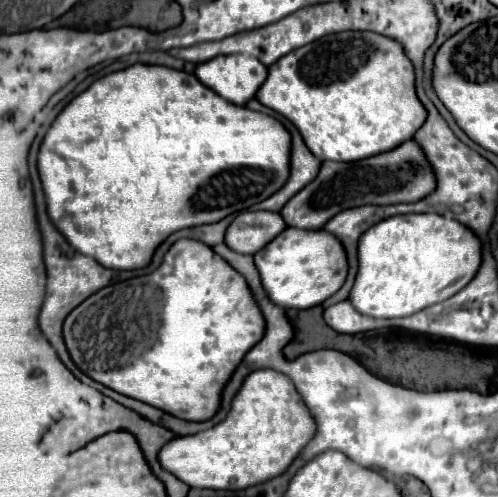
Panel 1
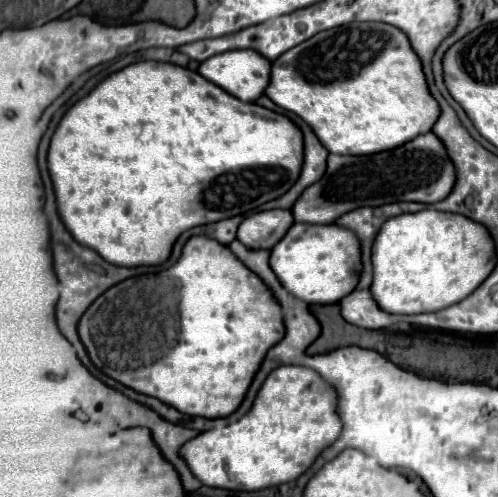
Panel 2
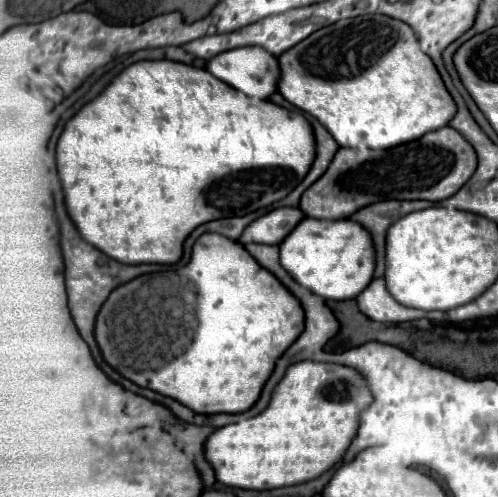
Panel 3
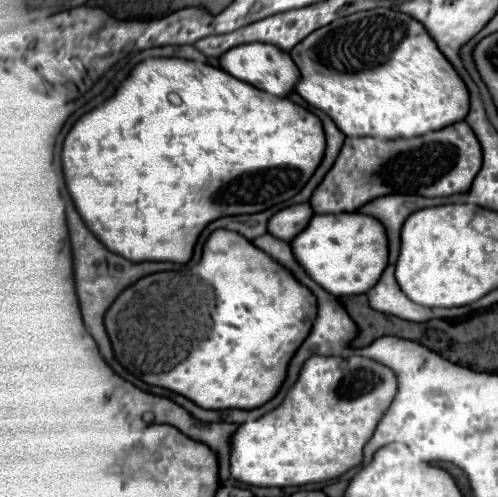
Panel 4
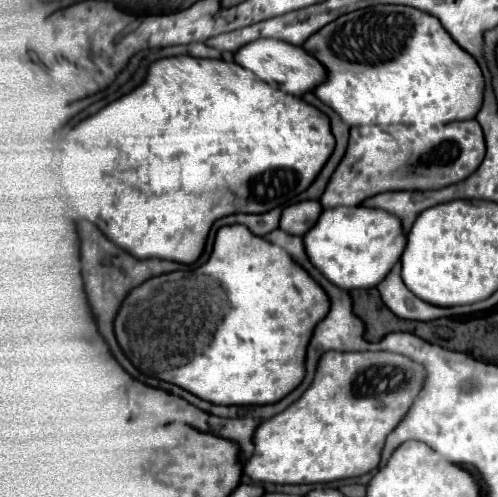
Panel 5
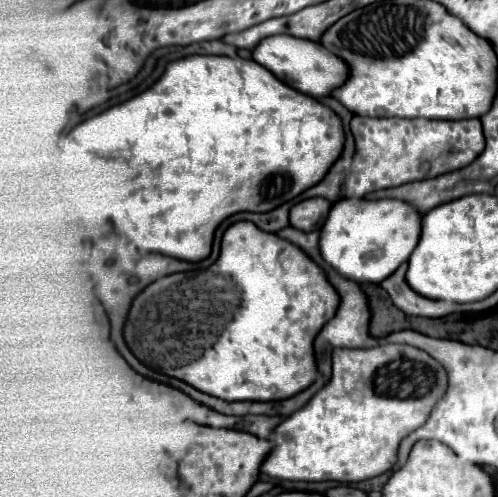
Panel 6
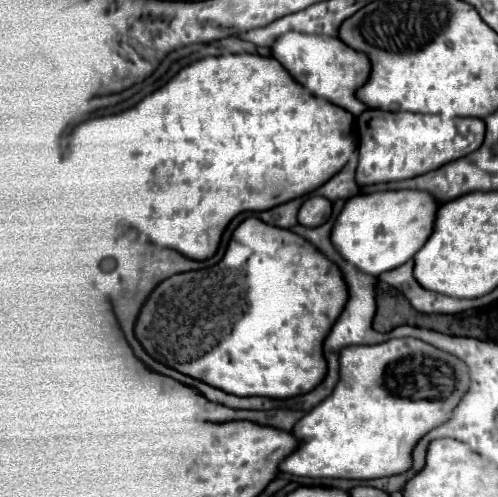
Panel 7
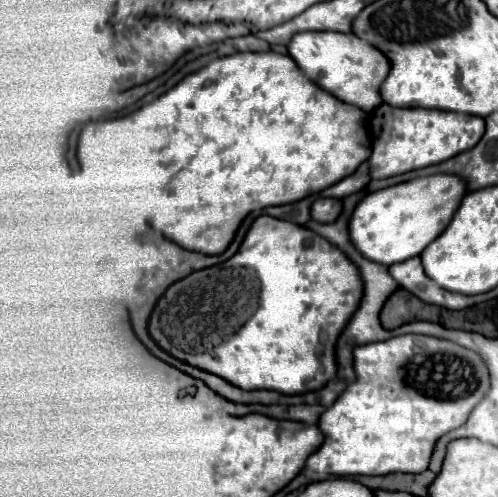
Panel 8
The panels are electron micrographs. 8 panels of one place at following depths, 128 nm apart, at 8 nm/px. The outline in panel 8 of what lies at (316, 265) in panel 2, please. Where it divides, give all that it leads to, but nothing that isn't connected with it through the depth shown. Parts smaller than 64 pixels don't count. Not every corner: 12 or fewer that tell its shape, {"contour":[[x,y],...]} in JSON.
{"contour":[[460,176],[368,194],[350,238],[384,266],[418,256],[466,196]]}

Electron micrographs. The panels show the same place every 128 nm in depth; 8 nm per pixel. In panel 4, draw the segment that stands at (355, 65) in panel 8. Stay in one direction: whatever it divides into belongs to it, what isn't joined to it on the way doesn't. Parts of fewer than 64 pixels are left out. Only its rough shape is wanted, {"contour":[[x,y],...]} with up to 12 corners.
{"contour":[[272,44],[220,56],[232,76],[274,96],[294,92],[300,72]]}

